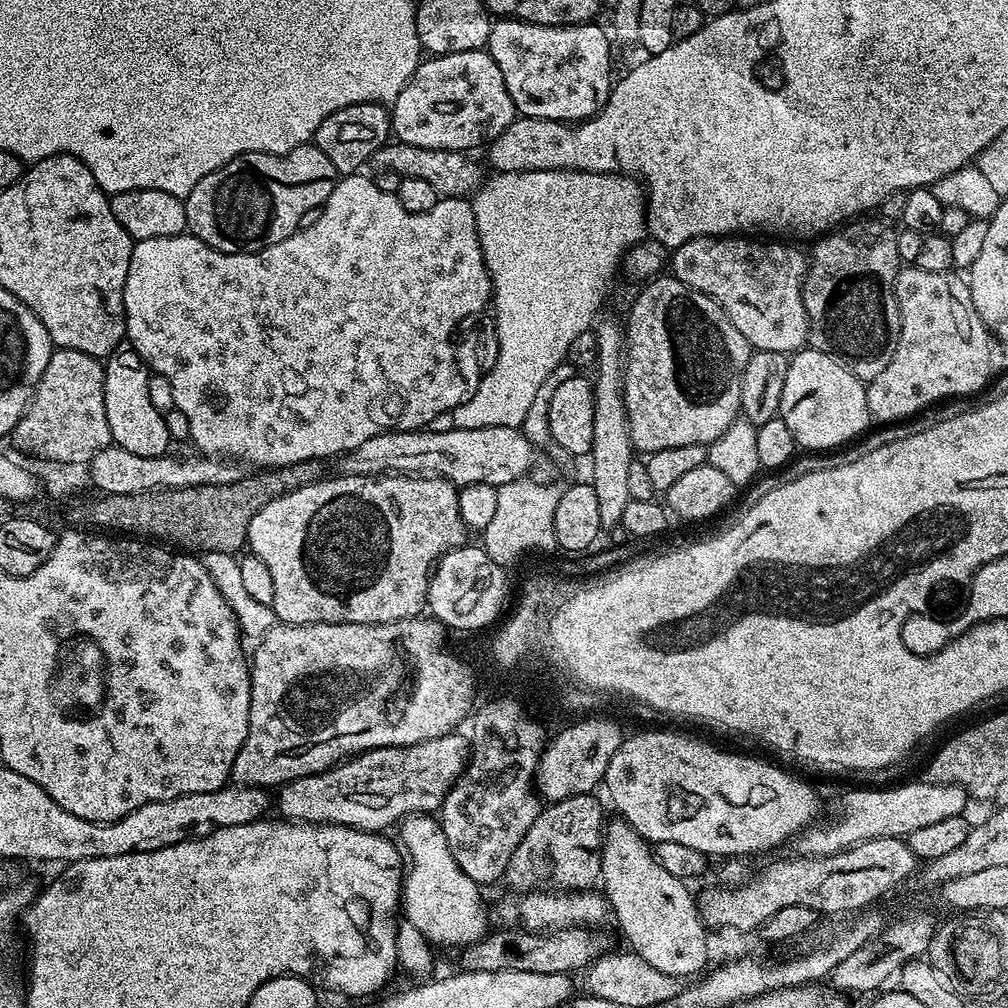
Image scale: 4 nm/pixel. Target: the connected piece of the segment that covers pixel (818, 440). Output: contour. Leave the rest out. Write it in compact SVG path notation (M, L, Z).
M805 347L789 359L778 416L790 426L801 449L836 448L862 435L870 425L865 381L850 374L830 354Z

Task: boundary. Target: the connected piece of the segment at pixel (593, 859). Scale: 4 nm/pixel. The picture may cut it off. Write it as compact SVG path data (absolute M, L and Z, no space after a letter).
M595 795L571 796L541 807L534 824L510 855L506 881L517 893L583 892L600 879L602 819Z

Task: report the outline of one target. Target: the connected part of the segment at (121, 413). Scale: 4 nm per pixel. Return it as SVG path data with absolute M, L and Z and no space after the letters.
M124 342L103 361L104 401L106 422L110 422L112 443L130 454L139 456L163 456L169 451L170 437L164 421L165 413L156 409L152 401L152 388L148 385L150 369L132 345Z

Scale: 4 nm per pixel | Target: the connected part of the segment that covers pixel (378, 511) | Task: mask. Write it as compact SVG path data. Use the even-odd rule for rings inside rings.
M336 474L333 476L333 480L325 478L317 482L317 484L302 486L302 490L294 490L282 498L274 498L274 502L262 506L262 510L258 510L258 514L254 514L254 518L250 522L247 547L250 549L251 555L262 558L262 562L266 562L271 576L274 577L274 602L270 606L276 612L277 621L281 624L389 624L395 620L410 620L419 617L426 608L428 581L431 580L436 565L440 563L440 560L447 552L453 552L455 548L461 547L467 541L464 539L470 535L470 529L465 524L460 513L460 493L457 485L452 484L449 480L442 480L438 476L421 476L419 474L381 474L378 476L341 476Z

